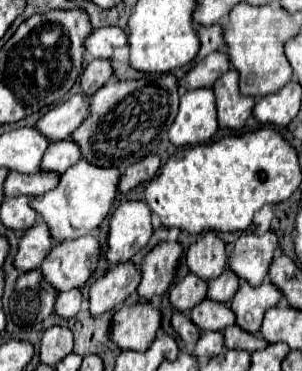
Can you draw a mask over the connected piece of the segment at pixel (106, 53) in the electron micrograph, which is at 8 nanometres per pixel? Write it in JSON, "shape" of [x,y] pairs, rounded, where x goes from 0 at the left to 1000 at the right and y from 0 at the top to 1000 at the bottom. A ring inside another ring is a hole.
{"shape":[[[348,67],[334,78],[315,78],[308,94],[281,111],[281,127],[301,154],[328,159],[361,159],[374,137],[427,111],[427,94],[414,78],[387,67]]]}

